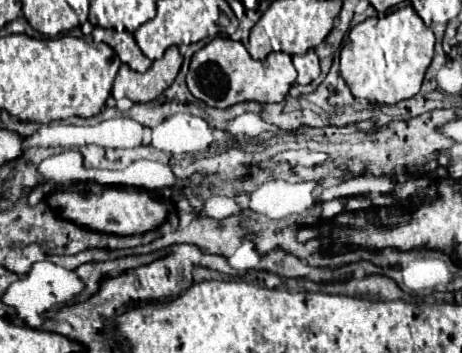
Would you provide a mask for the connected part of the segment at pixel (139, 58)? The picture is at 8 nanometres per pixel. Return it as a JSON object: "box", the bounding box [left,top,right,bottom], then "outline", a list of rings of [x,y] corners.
{"box":[89,27,152,73],"outline":[[[96,27],[89,36],[95,45],[106,43],[118,55],[122,64],[127,64],[131,69],[144,73],[152,61],[140,51],[134,36],[128,31],[115,31]]]}

